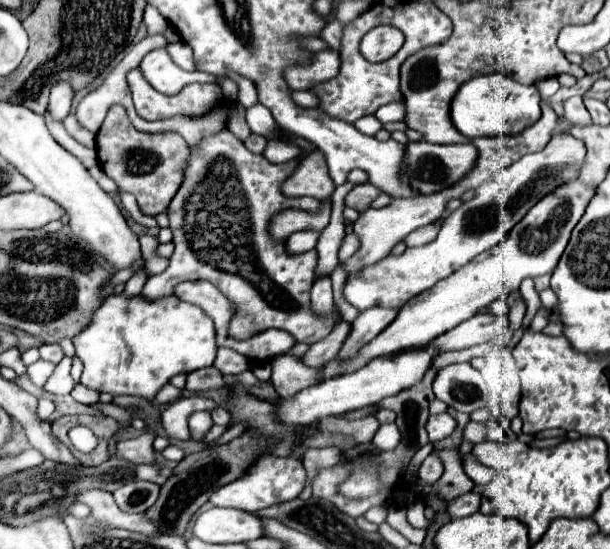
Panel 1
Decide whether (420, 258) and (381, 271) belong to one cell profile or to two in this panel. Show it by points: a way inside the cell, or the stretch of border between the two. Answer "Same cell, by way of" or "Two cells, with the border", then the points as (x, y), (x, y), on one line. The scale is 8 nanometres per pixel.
Same cell, by way of (398, 265)

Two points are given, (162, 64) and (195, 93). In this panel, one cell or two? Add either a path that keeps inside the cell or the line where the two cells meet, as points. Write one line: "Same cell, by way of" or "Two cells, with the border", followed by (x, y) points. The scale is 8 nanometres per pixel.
Two cells, with the border (139, 69), (143, 77), (150, 83), (150, 86), (165, 95), (177, 94), (188, 84), (217, 83)

